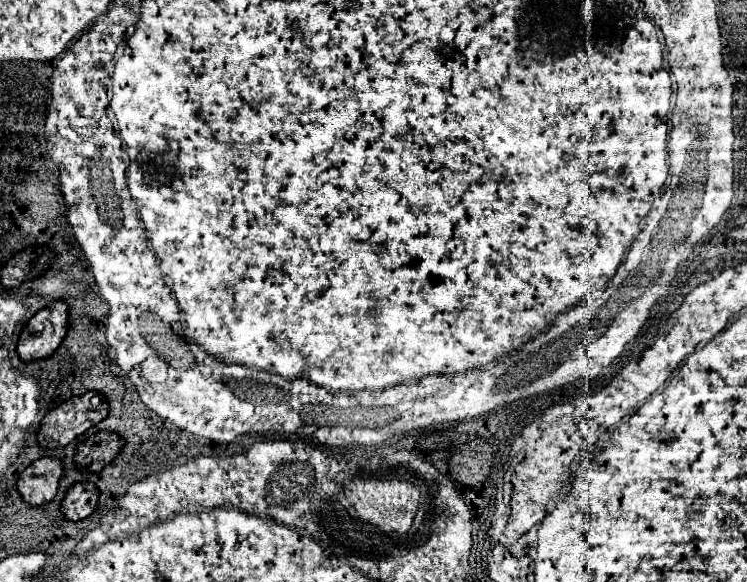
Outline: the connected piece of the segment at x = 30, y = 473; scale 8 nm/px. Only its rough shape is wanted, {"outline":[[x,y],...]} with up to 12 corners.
{"outline":[[41,457],[17,489],[33,505],[55,497],[65,465]]}

